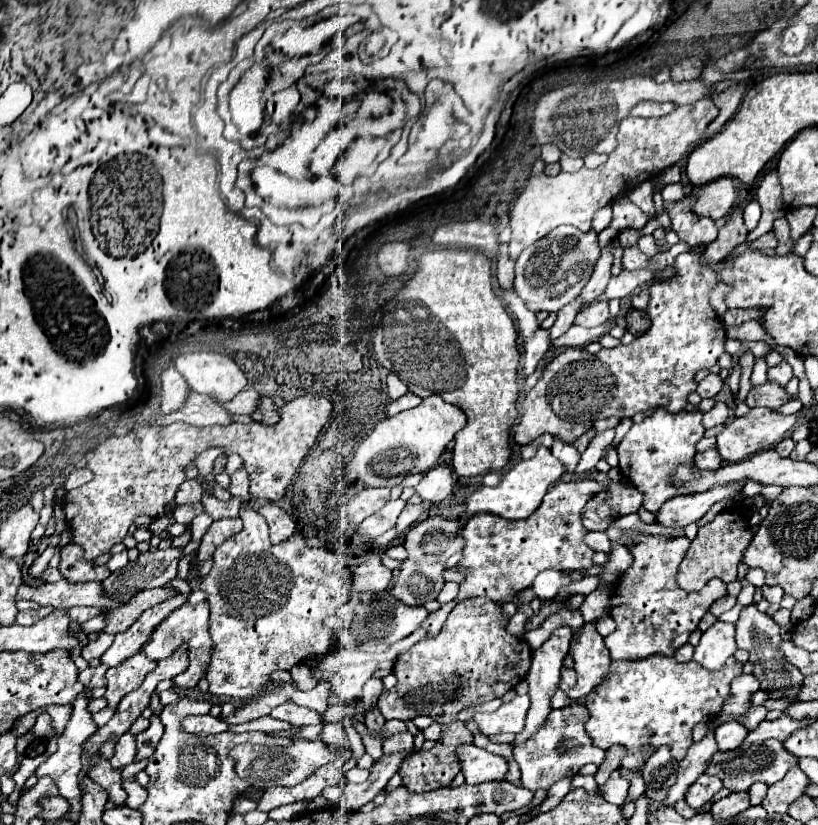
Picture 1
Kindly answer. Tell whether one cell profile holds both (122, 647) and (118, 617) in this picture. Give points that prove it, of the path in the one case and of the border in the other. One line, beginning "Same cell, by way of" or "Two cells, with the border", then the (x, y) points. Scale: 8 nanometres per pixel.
Two cells, with the border (115, 635), (126, 632), (143, 615), (143, 612), (164, 602), (171, 596), (176, 596), (178, 593)

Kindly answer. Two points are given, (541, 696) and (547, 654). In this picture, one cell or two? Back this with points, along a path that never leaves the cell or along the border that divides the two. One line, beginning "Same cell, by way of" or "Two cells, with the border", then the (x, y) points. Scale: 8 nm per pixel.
Same cell, by way of (546, 675)

